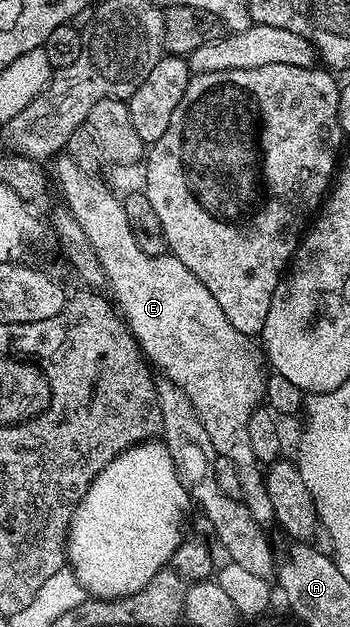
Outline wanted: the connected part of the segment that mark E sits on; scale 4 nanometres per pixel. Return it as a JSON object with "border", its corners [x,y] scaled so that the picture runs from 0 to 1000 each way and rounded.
{"border":[[[189,242],[174,244],[149,262],[146,276],[154,279],[157,295],[160,290],[171,295],[171,303],[194,321],[186,322],[191,335],[206,340],[211,351],[223,351],[223,357],[234,357],[234,370],[246,370],[257,389],[269,389],[269,402],[297,429],[306,461],[320,461],[317,474],[377,537],[389,541],[400,563],[449,592],[469,590],[466,601],[477,608],[531,625],[543,644],[554,644],[554,657],[566,657],[566,670],[577,670],[577,683],[589,683],[589,695],[600,695],[609,719],[626,729],[669,734],[680,746],[680,766],[691,770],[686,794],[697,807],[714,810],[714,823],[726,823],[726,829],[737,829],[749,841],[786,834],[783,804],[771,804],[771,788],[760,785],[754,770],[757,751],[726,727],[709,681],[714,663],[757,640],[754,627],[771,585],[751,557],[734,547],[729,552],[720,547],[729,544],[711,534],[680,530],[680,523],[669,523],[669,517],[646,510],[646,498],[634,498],[623,478],[600,472],[589,453],[577,453],[577,447],[566,447],[566,440],[554,440],[554,434],[543,434],[543,427],[531,427],[520,415],[500,411],[489,402],[417,408],[417,402],[394,396],[394,386],[383,383],[383,373],[371,370],[371,357],[360,351],[351,321],[320,311],[317,300],[286,281],[249,278],[234,268],[223,268],[217,257]]]}

